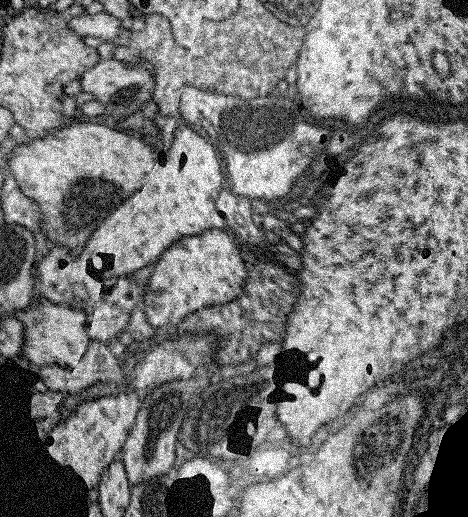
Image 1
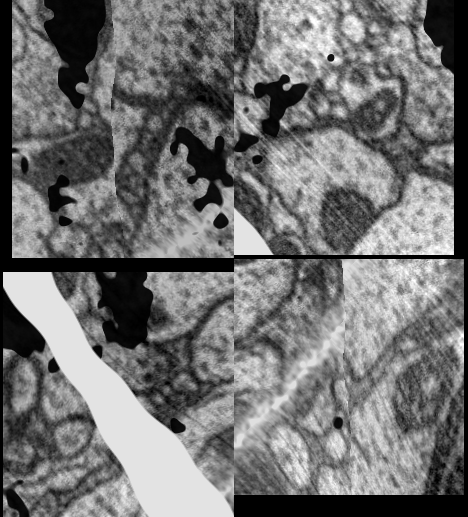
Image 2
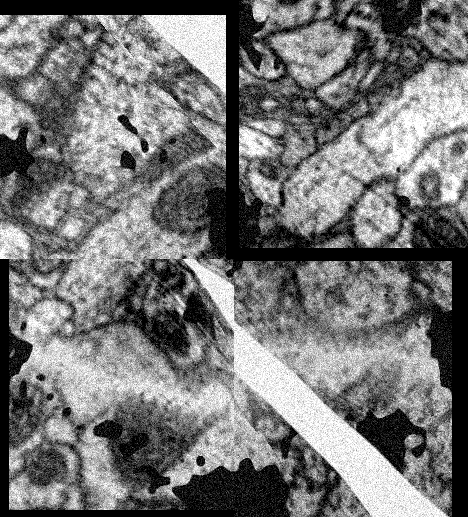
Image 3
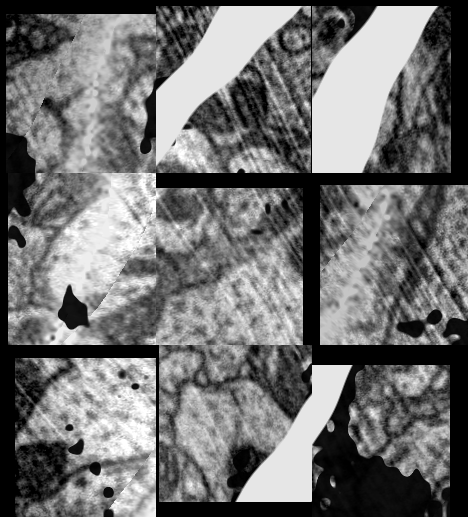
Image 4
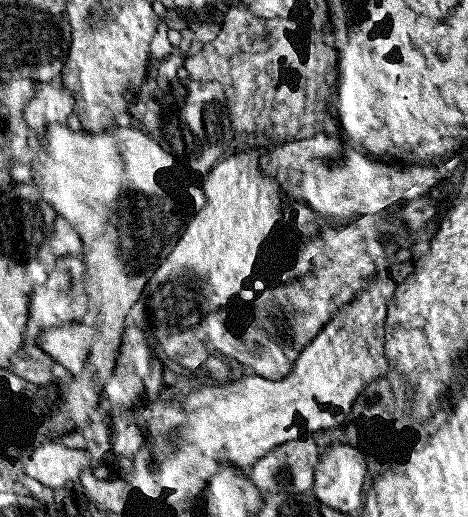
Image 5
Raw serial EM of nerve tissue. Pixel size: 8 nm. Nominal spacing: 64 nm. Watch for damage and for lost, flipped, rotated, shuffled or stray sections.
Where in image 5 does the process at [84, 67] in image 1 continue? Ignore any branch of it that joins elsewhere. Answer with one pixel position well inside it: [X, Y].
[110, 23]

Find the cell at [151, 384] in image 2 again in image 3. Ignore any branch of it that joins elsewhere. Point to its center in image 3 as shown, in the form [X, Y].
[319, 58]

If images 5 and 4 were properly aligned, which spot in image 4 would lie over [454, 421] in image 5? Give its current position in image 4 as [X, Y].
[273, 242]

